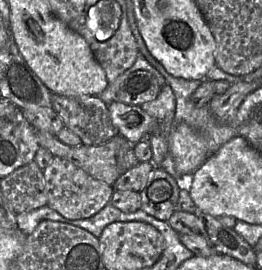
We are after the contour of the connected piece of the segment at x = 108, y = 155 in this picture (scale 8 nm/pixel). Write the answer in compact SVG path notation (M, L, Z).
M36 130L36 136L41 147L46 148L53 156L64 158L94 178L101 180L112 186L116 179L130 168L136 166L139 161L134 153L134 145L125 137L116 134L107 142L100 145L69 146L62 143L55 135Z

